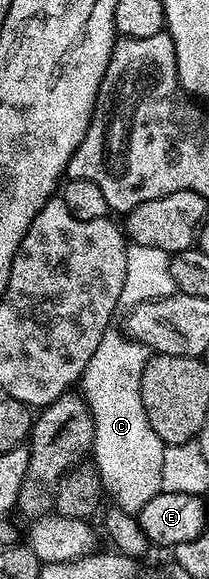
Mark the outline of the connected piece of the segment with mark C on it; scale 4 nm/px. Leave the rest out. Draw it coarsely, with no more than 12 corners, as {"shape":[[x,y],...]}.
{"shape":[[107,329],[81,375],[92,461],[119,508],[162,491],[151,350]]}

